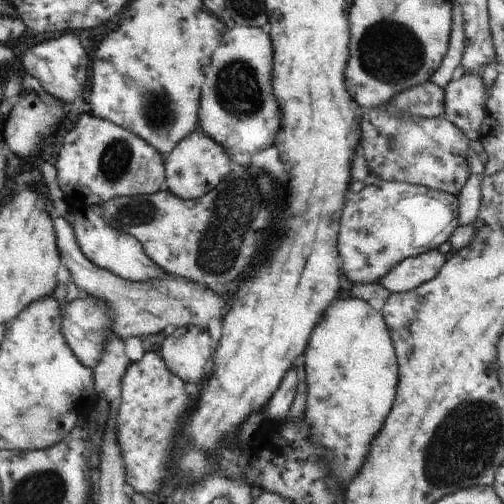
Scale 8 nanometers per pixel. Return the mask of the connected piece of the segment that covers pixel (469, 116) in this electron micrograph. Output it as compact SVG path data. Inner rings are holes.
M460 71L444 88L443 119L460 128L470 141L480 136L482 122L486 117L486 86L479 73Z

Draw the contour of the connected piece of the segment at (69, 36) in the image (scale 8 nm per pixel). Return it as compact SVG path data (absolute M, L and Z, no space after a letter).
M66 31L58 38L50 38L50 40L32 44L30 48L22 50L19 65L23 72L38 79L48 94L64 104L72 104L86 89L88 56L86 56L86 50L82 48L82 42L78 40L78 36L73 31Z

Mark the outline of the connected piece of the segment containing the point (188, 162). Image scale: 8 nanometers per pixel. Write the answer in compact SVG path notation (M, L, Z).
M198 128L183 138L170 152L163 155L166 190L173 192L182 200L196 200L228 176L233 170L230 154L220 144L216 144L208 134Z

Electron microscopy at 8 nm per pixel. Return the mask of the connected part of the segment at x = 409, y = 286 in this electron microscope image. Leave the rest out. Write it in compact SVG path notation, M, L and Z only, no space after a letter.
M436 249L406 258L400 264L396 264L382 280L379 280L378 286L386 292L390 290L391 293L414 290L432 280L444 266L447 257L448 255Z

